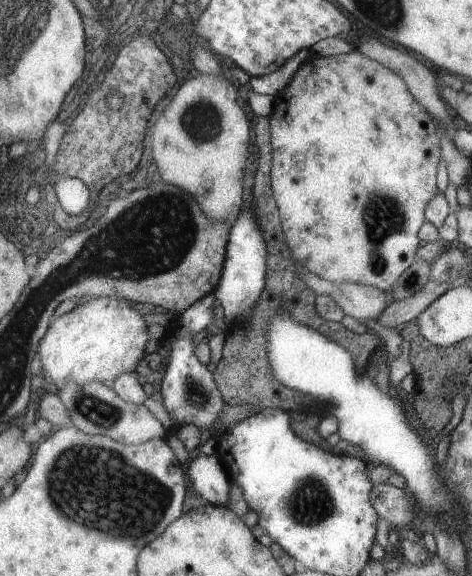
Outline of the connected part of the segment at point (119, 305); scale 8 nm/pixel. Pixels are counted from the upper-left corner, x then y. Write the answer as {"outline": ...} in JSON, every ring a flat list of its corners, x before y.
{"outline":[[93,297,79,303,64,315,54,318,50,329,41,341,40,359,42,370,49,381,57,386,62,385,67,379,72,378,78,385,83,386,89,381,99,381,111,384,122,374,136,373,140,359,144,357,144,347,150,335,140,311,134,309,133,302,126,298]]}

